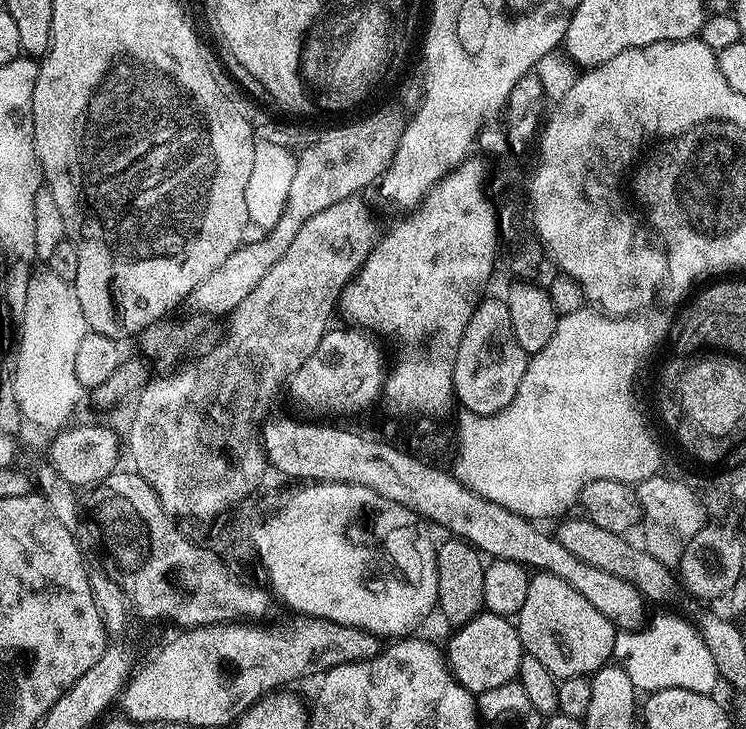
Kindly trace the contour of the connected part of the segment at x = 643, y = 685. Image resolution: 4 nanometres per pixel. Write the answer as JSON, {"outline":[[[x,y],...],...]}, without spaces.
{"outline":[[[660,616],[639,630],[619,631],[615,638],[613,659],[637,691],[646,694],[670,688],[706,694],[714,691],[712,689],[720,682],[714,658],[695,625],[676,616]]]}

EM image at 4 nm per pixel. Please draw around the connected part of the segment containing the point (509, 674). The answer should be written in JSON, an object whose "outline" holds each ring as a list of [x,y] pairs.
{"outline":[[[484,610],[470,622],[459,625],[453,632],[456,633],[446,647],[446,659],[456,681],[467,692],[479,694],[516,680],[520,660],[526,653],[520,644],[517,625],[509,617],[496,616]]]}

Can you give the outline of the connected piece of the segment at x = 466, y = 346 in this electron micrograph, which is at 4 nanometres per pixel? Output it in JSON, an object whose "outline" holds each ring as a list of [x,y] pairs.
{"outline":[[[481,299],[462,334],[454,362],[452,391],[459,407],[479,416],[489,416],[502,410],[511,402],[514,394],[518,394],[529,359],[529,353],[524,352],[522,346],[518,346],[518,338],[514,338],[507,303],[503,299]]]}

